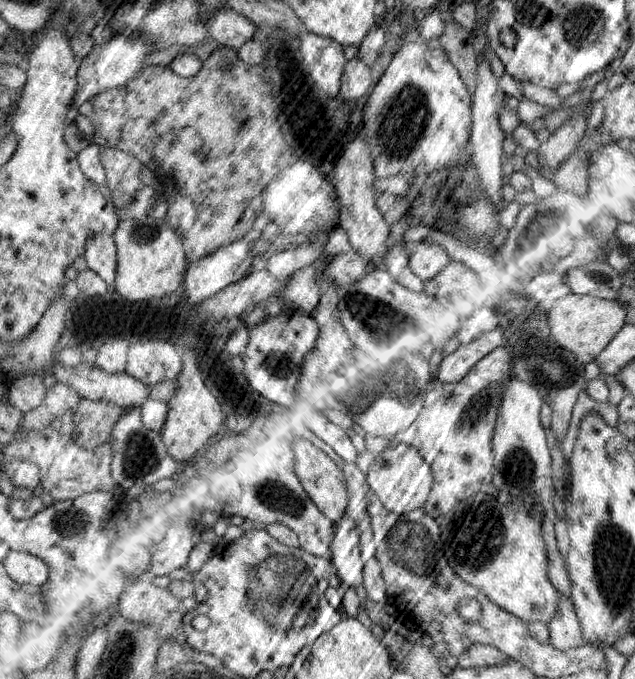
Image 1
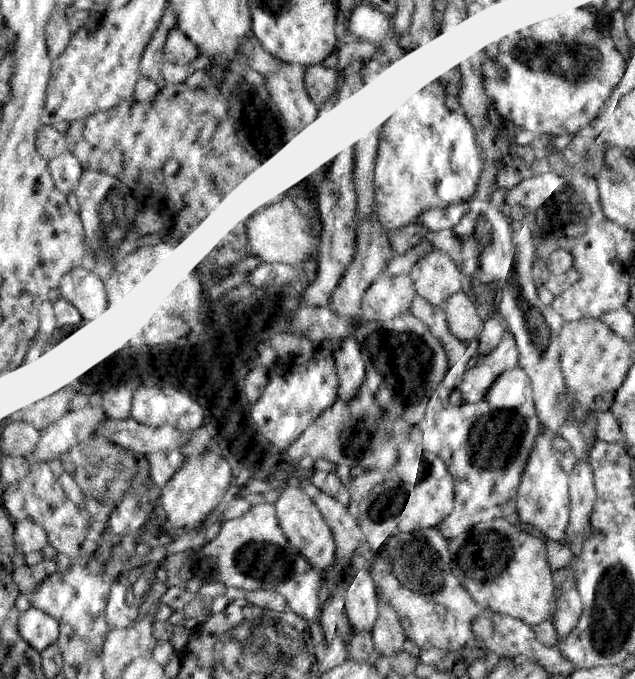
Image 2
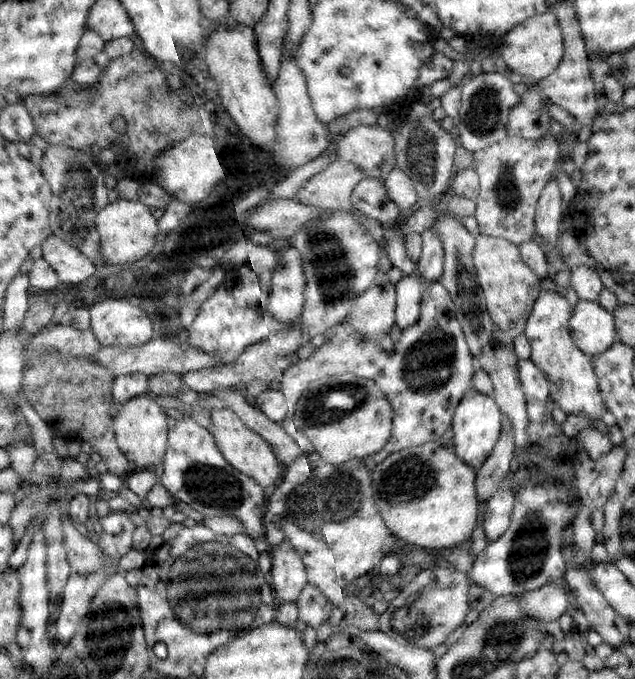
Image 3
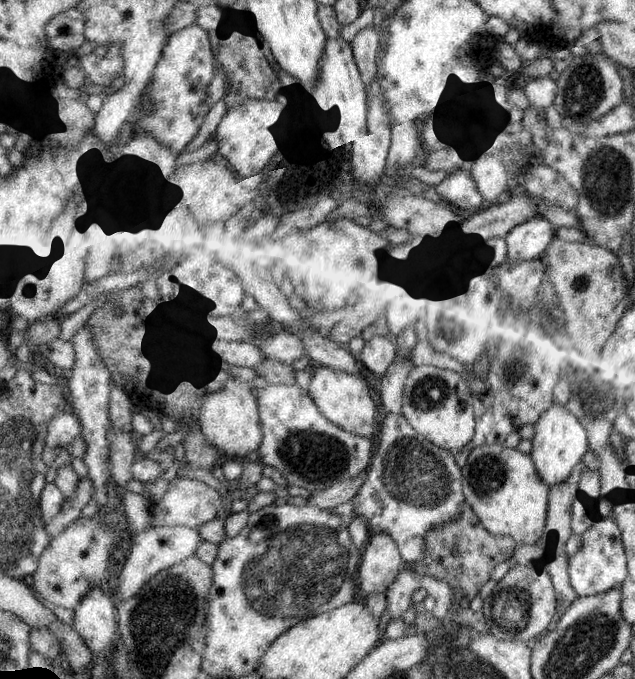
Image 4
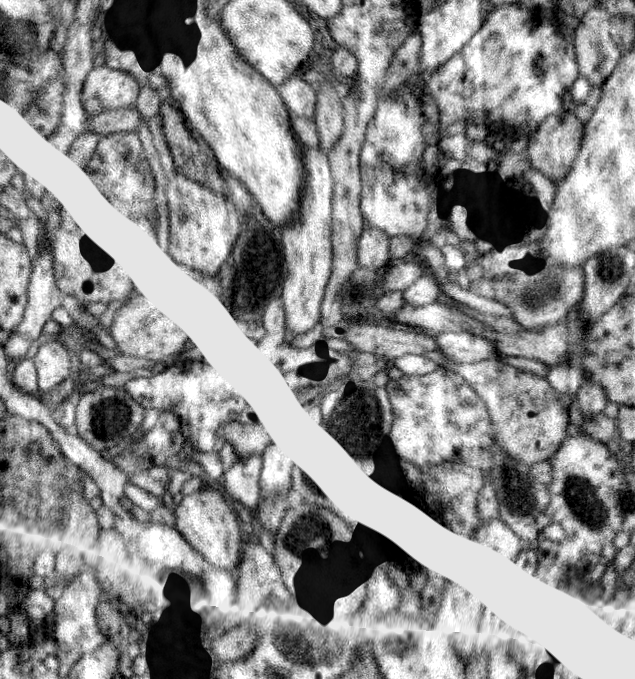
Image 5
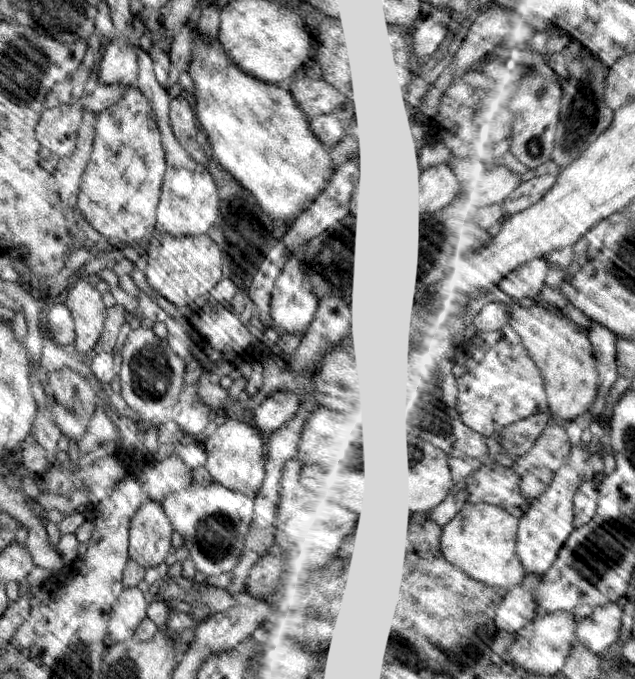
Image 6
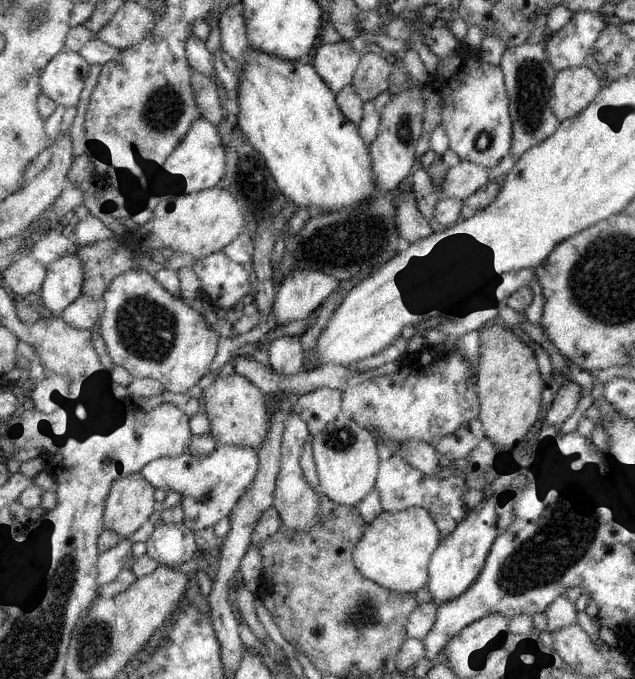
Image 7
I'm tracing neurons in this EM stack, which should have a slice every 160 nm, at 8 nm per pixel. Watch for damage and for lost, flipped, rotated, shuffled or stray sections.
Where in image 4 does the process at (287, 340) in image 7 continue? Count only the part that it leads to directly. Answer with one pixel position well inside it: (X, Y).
(379, 355)

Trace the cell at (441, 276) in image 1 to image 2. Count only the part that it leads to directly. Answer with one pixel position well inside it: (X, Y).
(464, 319)

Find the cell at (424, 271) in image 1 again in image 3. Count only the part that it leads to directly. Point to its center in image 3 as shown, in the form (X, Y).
(372, 147)

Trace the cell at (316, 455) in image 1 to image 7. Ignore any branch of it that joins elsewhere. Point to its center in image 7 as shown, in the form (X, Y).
(239, 411)

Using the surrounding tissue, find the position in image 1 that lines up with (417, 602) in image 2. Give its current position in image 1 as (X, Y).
(402, 580)

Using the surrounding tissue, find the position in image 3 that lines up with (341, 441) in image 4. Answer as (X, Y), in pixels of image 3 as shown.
(233, 474)

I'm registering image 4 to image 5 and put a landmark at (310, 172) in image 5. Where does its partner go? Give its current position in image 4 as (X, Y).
(348, 70)

